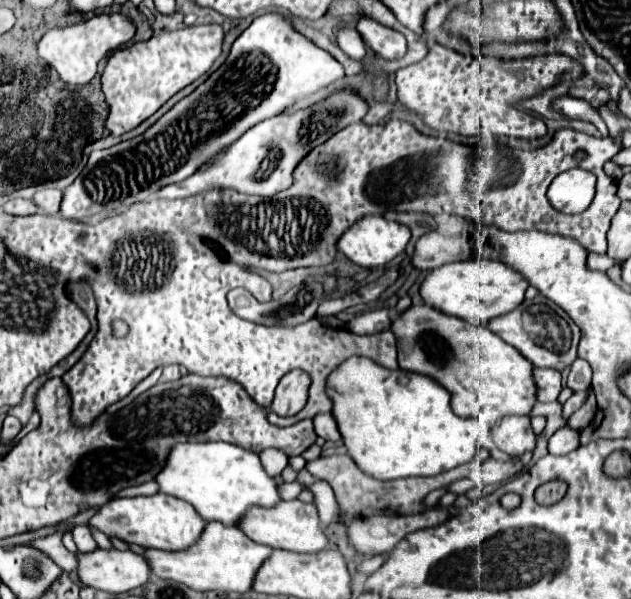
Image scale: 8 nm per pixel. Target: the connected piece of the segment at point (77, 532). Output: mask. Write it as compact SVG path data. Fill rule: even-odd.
M77 526L77 528L73 528L73 540L75 540L77 548L83 554L95 552L99 548L97 542L95 542L95 538L93 538L93 534L91 534L91 530L89 530L89 526Z

